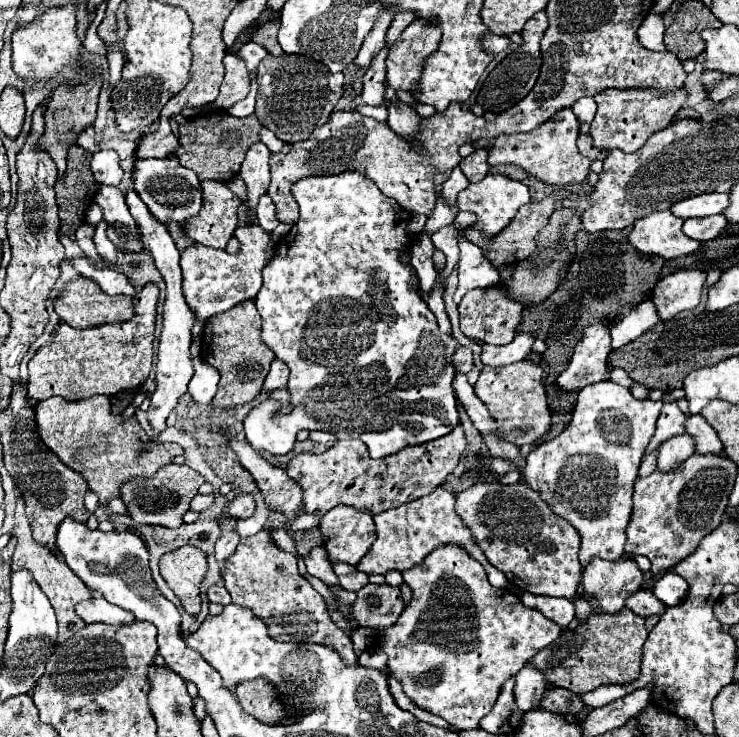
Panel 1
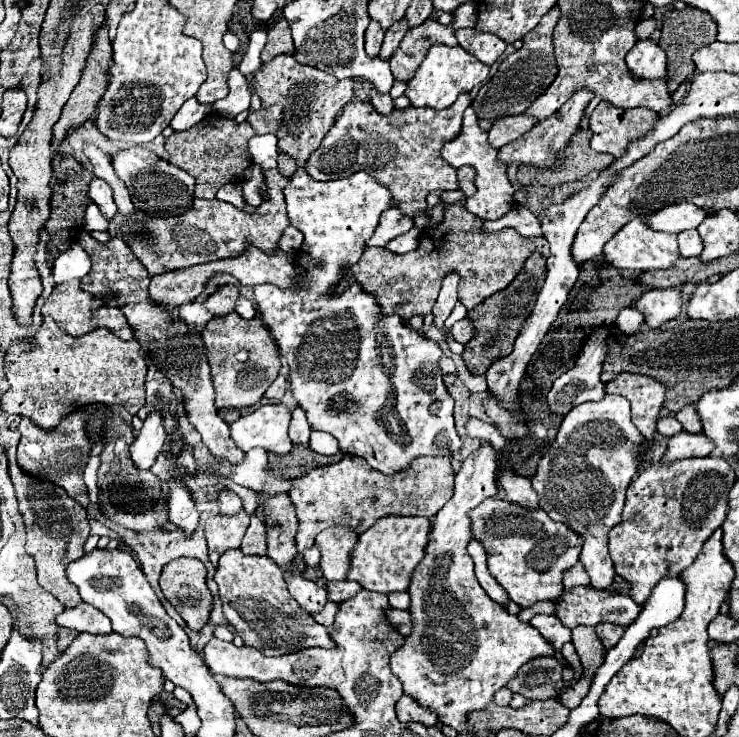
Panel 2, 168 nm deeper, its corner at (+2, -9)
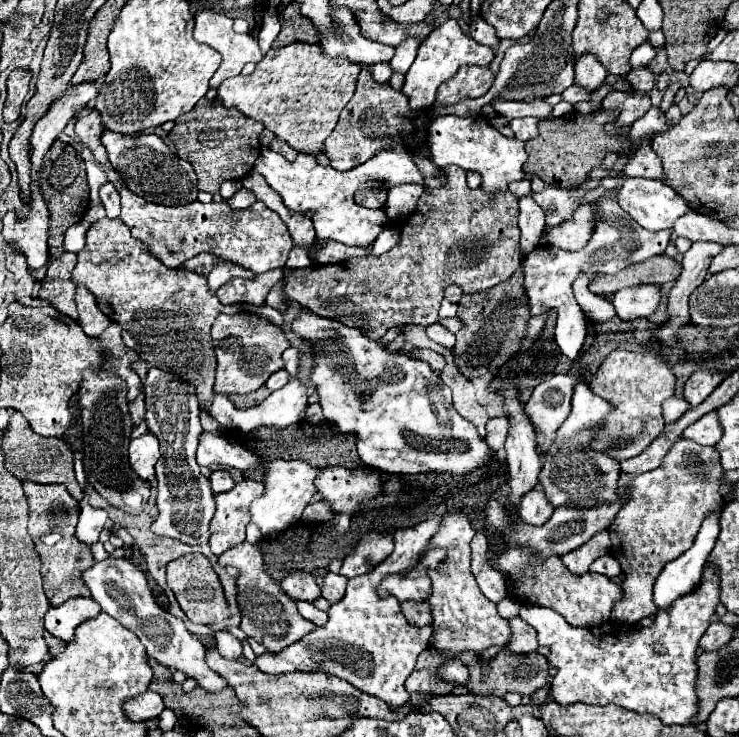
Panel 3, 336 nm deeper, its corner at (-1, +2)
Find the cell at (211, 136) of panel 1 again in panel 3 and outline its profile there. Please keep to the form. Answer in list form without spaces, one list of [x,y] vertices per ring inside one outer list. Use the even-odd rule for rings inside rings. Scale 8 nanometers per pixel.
[[[202,98],[196,108],[192,108],[188,114],[182,114],[174,122],[168,138],[174,142],[176,154],[194,166],[198,190],[216,194],[224,180],[240,180],[254,168],[254,162],[260,154],[258,134],[262,130],[262,122],[244,116],[236,108],[226,108],[218,98]]]

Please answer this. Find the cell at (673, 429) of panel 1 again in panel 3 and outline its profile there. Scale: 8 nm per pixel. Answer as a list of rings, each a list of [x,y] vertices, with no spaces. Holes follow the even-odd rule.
[[[668,398],[664,404],[662,404],[662,414],[664,414],[664,420],[666,422],[676,422],[686,410],[690,408],[690,404],[684,400],[684,398]]]

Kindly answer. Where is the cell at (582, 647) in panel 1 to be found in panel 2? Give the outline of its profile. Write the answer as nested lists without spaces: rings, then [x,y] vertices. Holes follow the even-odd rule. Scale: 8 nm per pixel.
[[[537,657],[525,663],[517,671],[515,679],[511,679],[505,687],[523,695],[527,701],[551,699],[565,689],[561,671],[563,663],[559,663],[555,657]]]

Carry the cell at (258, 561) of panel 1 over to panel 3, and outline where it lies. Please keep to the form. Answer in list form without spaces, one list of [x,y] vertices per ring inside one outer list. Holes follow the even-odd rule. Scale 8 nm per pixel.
[[[250,542],[236,544],[234,548],[230,548],[218,556],[218,564],[222,568],[234,566],[238,572],[238,576],[236,576],[236,590],[238,590],[236,600],[238,600],[238,608],[242,614],[240,628],[250,638],[254,638],[256,642],[266,646],[270,652],[278,652],[278,650],[290,646],[292,642],[298,642],[302,636],[310,634],[316,628],[314,622],[300,616],[296,600],[290,600],[290,596],[286,596],[286,592],[282,592],[278,582],[272,580],[272,576],[266,572],[264,552],[260,550],[258,544],[250,544]]]

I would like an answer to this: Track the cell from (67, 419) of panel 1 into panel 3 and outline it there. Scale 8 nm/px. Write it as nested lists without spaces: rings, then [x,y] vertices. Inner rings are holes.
[[[14,412],[10,418],[10,426],[6,428],[4,440],[2,440],[2,450],[6,454],[6,468],[20,478],[20,480],[32,480],[40,484],[66,484],[68,492],[76,498],[82,500],[84,492],[78,488],[76,476],[74,476],[74,452],[70,444],[66,444],[62,438],[42,438],[38,436],[30,424],[26,424],[26,418],[20,412]]]

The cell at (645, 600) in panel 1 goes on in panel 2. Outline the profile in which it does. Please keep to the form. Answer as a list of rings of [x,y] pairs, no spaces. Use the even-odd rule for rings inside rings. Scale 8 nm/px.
[[[591,585],[587,587],[573,587],[573,589],[563,589],[563,593],[559,595],[559,599],[555,599],[557,609],[555,609],[555,617],[561,619],[561,623],[567,629],[573,629],[577,625],[587,625],[587,627],[595,627],[599,623],[615,623],[615,625],[623,625],[627,627],[629,623],[635,621],[635,615],[639,615],[641,607],[627,595],[621,593],[609,593],[609,591],[599,591],[593,589]]]

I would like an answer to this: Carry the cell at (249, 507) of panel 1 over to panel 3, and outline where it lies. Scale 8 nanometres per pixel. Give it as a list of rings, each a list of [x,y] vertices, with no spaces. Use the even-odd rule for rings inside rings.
[[[218,470],[218,472],[212,472],[210,476],[210,484],[212,484],[212,492],[214,494],[220,494],[220,492],[228,492],[230,488],[234,488],[234,480],[228,472],[224,470]]]

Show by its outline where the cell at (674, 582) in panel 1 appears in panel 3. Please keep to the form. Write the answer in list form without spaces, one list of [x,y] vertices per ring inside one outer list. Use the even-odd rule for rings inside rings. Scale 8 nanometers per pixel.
[[[710,514],[710,516],[704,520],[704,524],[702,524],[702,528],[700,528],[700,532],[698,532],[698,536],[696,536],[692,548],[686,550],[686,552],[684,552],[682,556],[678,556],[676,560],[668,562],[668,564],[664,566],[664,570],[660,572],[660,576],[656,578],[656,584],[654,584],[654,604],[656,604],[658,610],[670,608],[676,598],[682,598],[682,596],[686,596],[686,594],[690,594],[692,590],[698,588],[698,584],[700,584],[700,580],[702,580],[704,564],[706,564],[706,560],[708,560],[708,556],[710,556],[710,552],[712,552],[712,548],[714,548],[714,542],[716,542],[716,538],[718,538],[718,532],[720,532],[718,518],[720,518],[718,514]]]

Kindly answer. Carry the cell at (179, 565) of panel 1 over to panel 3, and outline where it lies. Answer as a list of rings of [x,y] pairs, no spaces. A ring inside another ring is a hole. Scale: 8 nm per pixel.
[[[184,554],[168,564],[168,588],[174,592],[180,608],[194,624],[214,624],[222,622],[230,616],[228,604],[224,598],[224,590],[220,586],[218,574],[212,570],[208,558],[204,554]]]

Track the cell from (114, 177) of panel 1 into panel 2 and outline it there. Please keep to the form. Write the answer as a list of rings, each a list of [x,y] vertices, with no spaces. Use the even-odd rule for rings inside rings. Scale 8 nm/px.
[[[93,179],[89,185],[89,197],[93,199],[93,203],[101,209],[105,219],[113,219],[117,213],[117,205],[113,201],[113,193],[111,187],[107,187],[107,183],[103,183],[103,179]]]

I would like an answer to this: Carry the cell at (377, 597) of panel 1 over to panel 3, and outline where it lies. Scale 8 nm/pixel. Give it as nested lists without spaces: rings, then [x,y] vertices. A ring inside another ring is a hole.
[[[408,600],[408,602],[402,602],[402,612],[404,612],[404,616],[406,616],[406,620],[408,620],[410,624],[422,626],[422,622],[426,622],[424,616],[426,616],[426,612],[430,612],[430,606],[428,606],[426,602],[414,604],[414,602]]]

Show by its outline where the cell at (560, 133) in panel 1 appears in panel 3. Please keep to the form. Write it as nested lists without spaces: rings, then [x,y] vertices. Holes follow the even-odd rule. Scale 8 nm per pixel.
[[[588,54],[588,56],[582,56],[574,66],[574,84],[578,84],[588,92],[594,92],[596,88],[602,86],[606,74],[608,72],[604,70],[604,66],[598,64],[598,60],[592,54]]]

